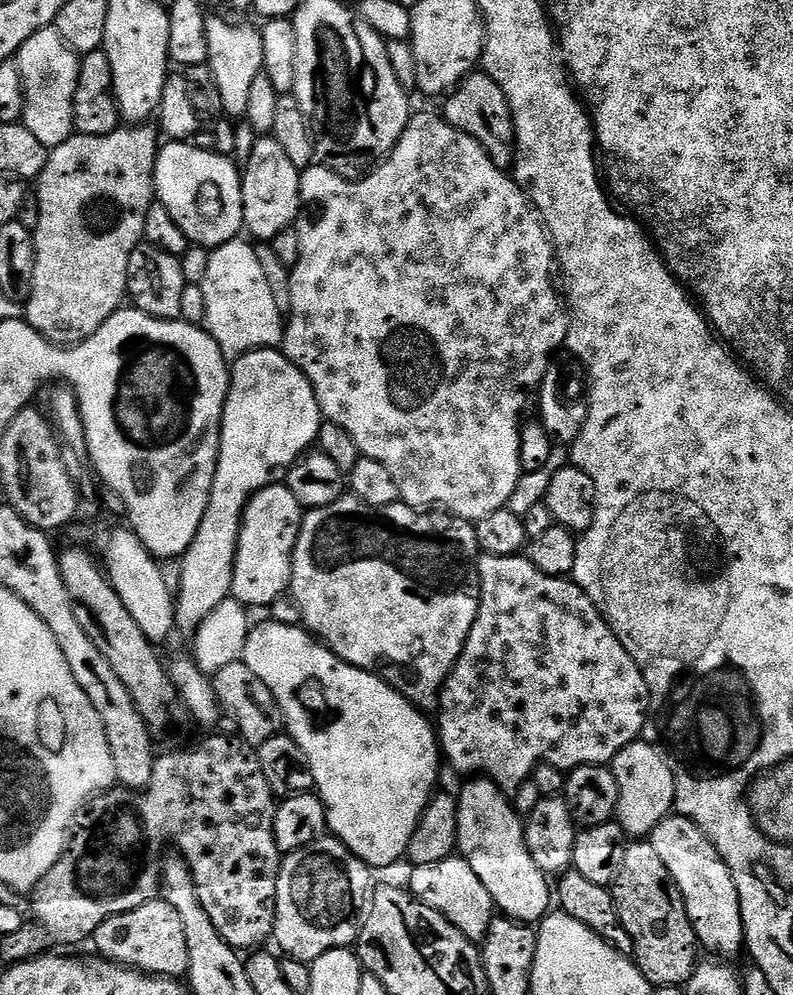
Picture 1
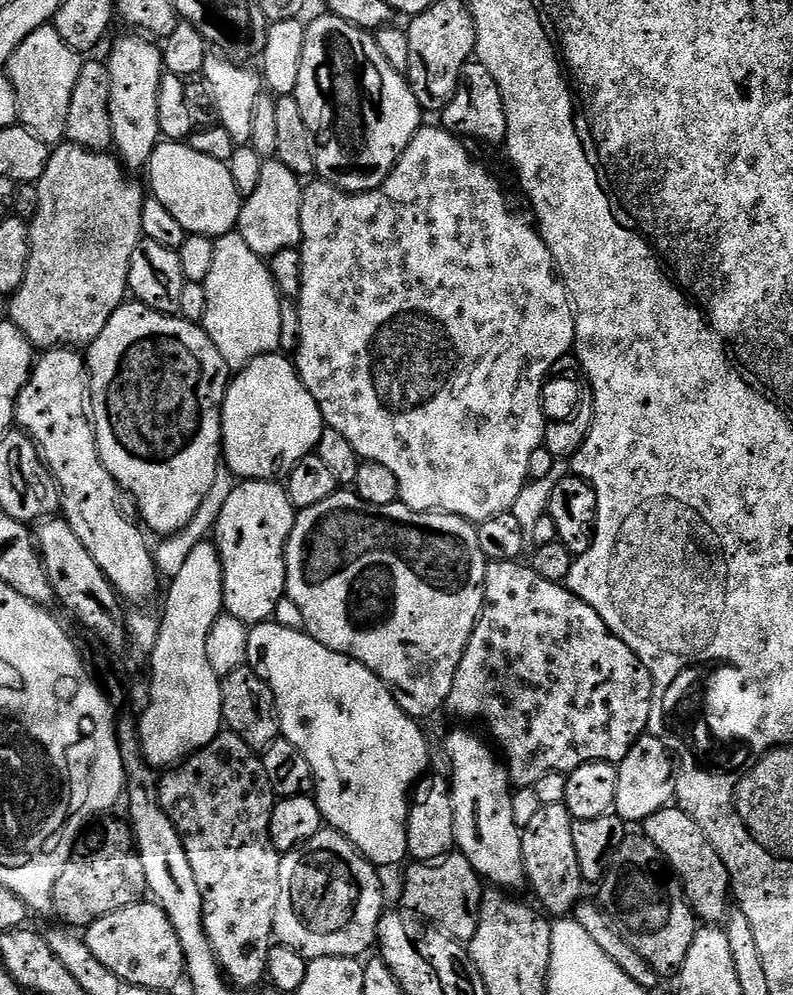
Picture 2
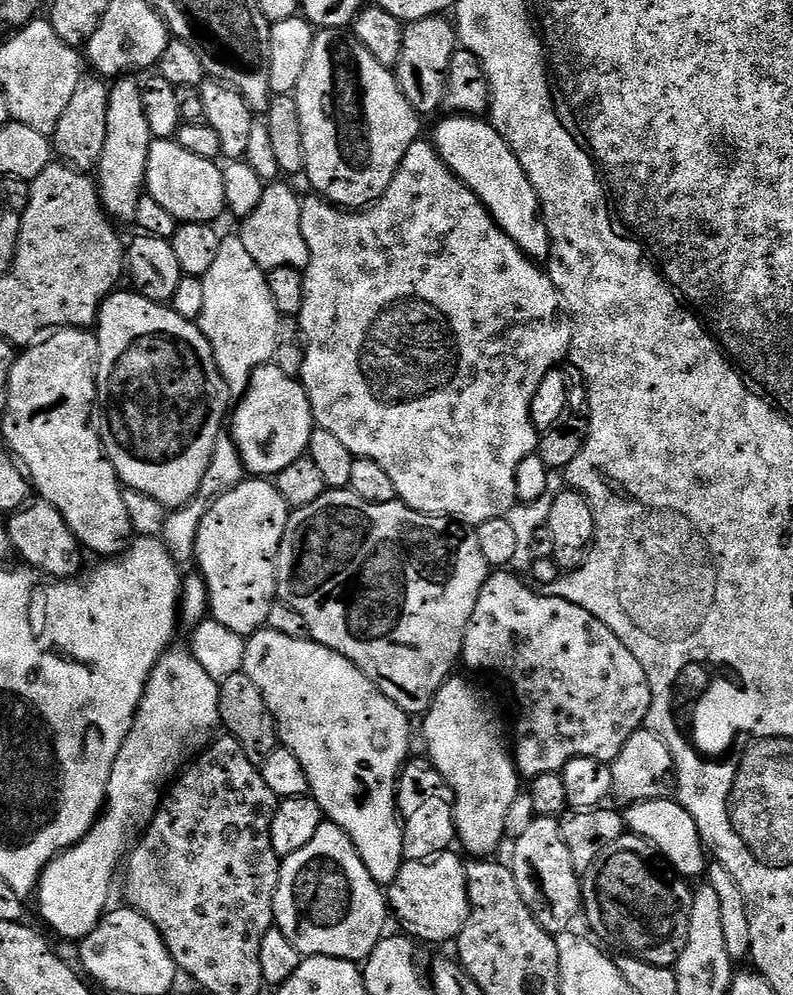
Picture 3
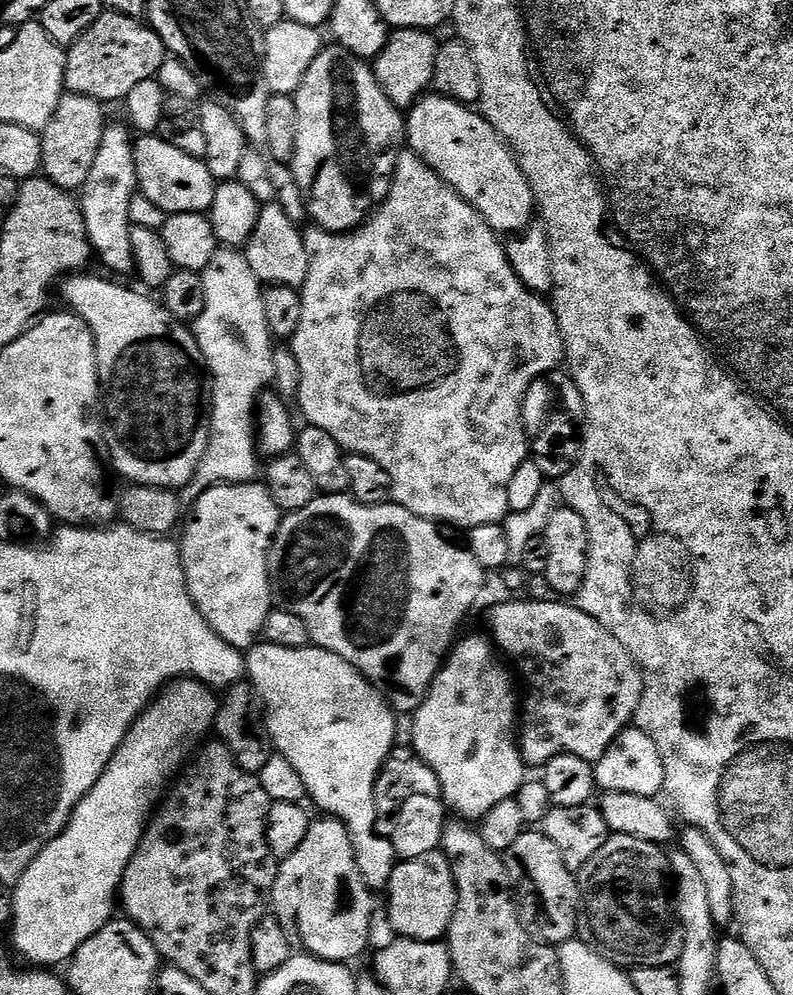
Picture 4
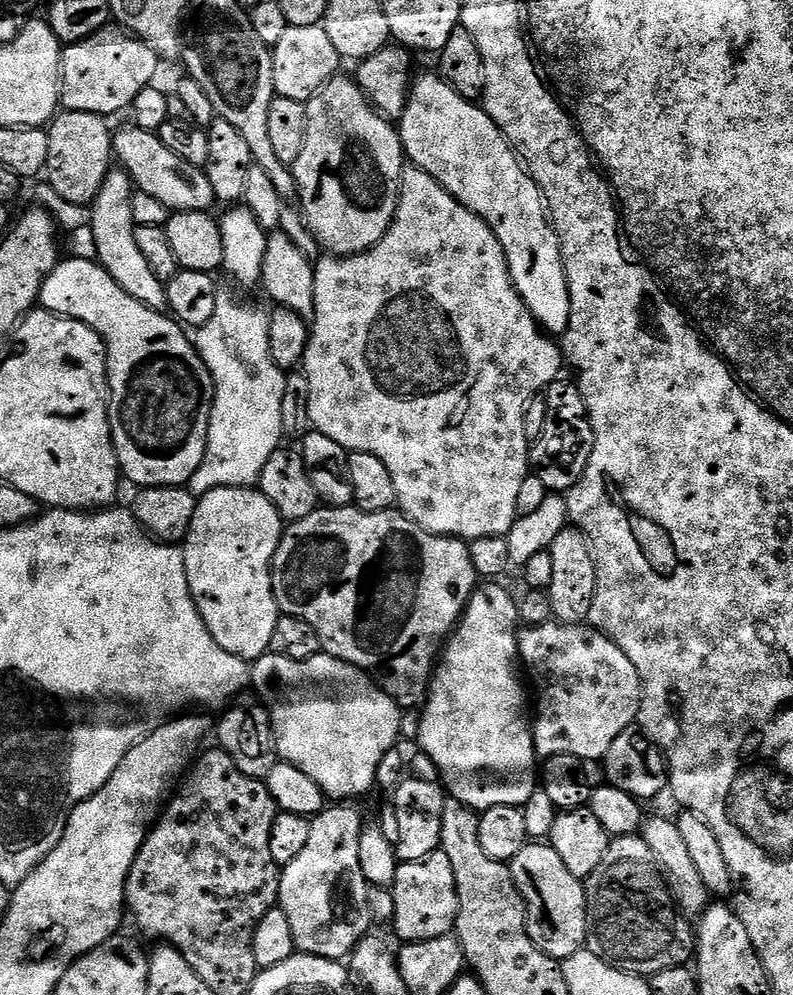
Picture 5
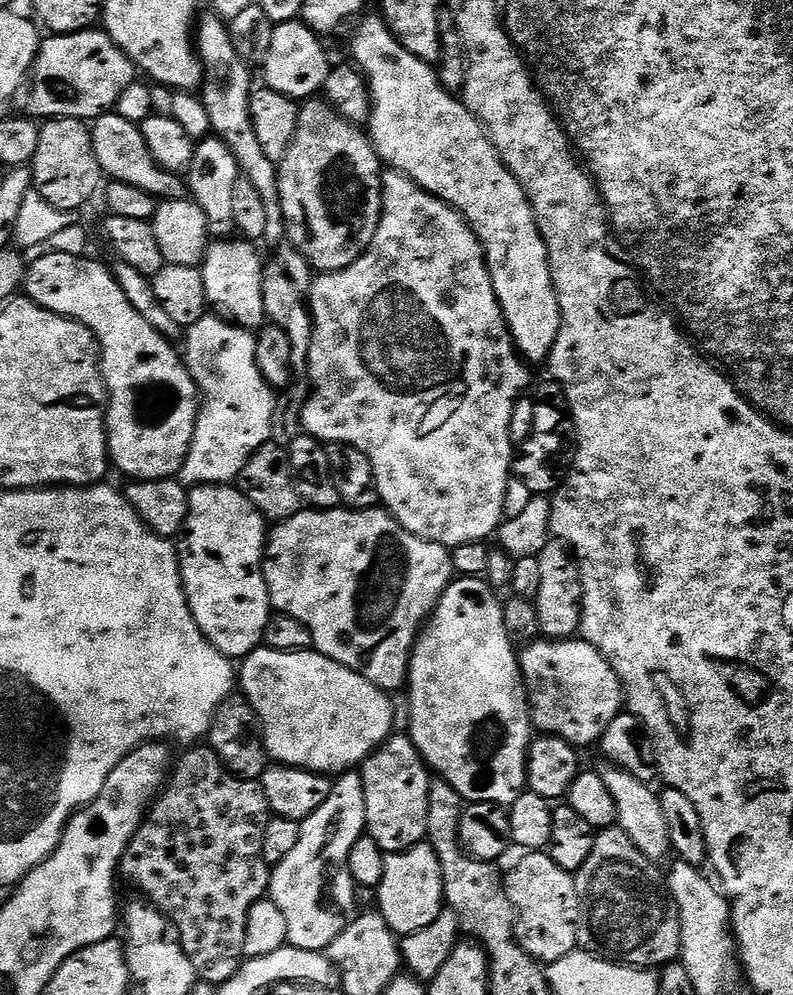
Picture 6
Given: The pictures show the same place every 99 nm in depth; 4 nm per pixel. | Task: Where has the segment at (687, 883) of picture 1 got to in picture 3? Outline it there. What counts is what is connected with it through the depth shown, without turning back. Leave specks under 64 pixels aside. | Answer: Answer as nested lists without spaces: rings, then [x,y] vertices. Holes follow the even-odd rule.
[[[661,798],[630,804],[623,809],[622,815],[625,829],[631,835],[649,840],[660,851],[660,855],[664,857],[668,867],[677,877],[703,877],[705,875],[710,863],[709,857],[706,855],[706,845],[700,839],[700,831],[694,818],[690,818],[690,814],[682,807],[679,799]]]

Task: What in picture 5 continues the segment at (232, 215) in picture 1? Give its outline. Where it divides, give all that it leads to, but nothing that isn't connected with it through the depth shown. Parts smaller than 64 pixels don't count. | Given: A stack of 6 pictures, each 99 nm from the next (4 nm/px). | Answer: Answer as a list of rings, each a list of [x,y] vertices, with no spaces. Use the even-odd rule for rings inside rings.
[[[135,126],[115,129],[112,150],[115,159],[120,159],[119,167],[139,191],[158,198],[165,208],[172,212],[202,212],[211,209],[214,197],[205,173],[197,165],[178,158],[156,137],[155,132],[147,132]]]

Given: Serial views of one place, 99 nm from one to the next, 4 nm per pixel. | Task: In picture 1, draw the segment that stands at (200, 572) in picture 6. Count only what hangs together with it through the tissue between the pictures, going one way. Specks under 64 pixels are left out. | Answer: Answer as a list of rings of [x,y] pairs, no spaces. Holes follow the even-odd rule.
[[[287,483],[271,484],[269,488],[252,495],[240,527],[231,599],[252,610],[267,609],[279,596],[289,591],[292,582],[292,552],[296,549],[304,514],[305,509],[301,508],[298,498],[294,498]]]

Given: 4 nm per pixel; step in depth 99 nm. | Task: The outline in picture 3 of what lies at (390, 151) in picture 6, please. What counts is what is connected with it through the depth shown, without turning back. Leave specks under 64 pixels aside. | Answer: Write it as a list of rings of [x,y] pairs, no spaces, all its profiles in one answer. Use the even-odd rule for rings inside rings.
[[[459,114],[449,117],[430,135],[431,143],[436,145],[436,152],[442,162],[446,162],[448,169],[482,201],[496,225],[527,256],[537,262],[547,261],[548,248],[552,243],[544,218],[540,215],[540,199],[508,143],[496,133],[487,119]]]

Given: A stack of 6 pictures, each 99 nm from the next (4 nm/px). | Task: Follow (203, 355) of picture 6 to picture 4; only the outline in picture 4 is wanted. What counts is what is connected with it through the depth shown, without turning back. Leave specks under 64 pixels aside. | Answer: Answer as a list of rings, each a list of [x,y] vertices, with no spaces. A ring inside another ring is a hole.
[[[221,247],[204,267],[202,275],[206,286],[206,310],[202,310],[202,314],[194,322],[194,335],[204,355],[206,371],[210,377],[212,432],[208,435],[208,449],[198,466],[196,477],[182,490],[183,499],[188,502],[196,501],[205,490],[213,488],[215,484],[247,484],[257,479],[258,401],[265,395],[264,387],[267,384],[269,387],[275,378],[272,361],[274,337],[266,320],[264,288],[254,274],[247,255],[235,248]]]

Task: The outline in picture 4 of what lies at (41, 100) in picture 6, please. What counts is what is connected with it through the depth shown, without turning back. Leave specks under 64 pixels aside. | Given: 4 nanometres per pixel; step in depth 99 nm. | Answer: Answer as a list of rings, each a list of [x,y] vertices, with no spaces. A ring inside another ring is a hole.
[[[104,11],[66,52],[64,86],[69,93],[101,102],[127,101],[138,82],[153,79],[166,59],[162,38],[143,19]]]

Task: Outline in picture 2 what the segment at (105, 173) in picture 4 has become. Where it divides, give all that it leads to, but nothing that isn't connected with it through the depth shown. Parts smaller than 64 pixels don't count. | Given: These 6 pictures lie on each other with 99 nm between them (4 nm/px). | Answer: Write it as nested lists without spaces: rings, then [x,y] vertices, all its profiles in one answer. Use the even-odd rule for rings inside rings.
[[[144,34],[120,36],[112,44],[112,53],[106,56],[110,70],[110,126],[115,155],[125,169],[143,169],[162,137],[158,126],[158,88],[164,77],[164,53],[159,43],[153,42]]]

